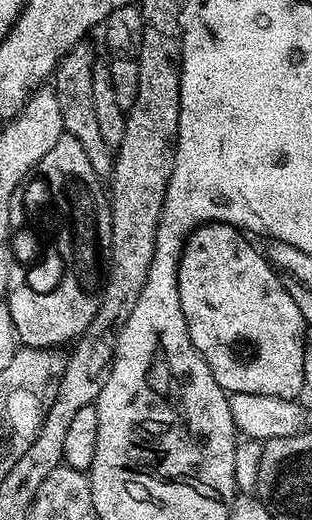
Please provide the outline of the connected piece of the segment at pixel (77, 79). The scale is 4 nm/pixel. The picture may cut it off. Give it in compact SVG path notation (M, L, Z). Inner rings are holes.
M87 42L76 44L62 57L53 74L53 91L58 99L58 105L61 106L64 131L81 143L83 150L89 156L93 170L101 178L105 178L114 173L114 153L101 138L97 114L94 111L93 66L96 59L96 53L93 54Z

